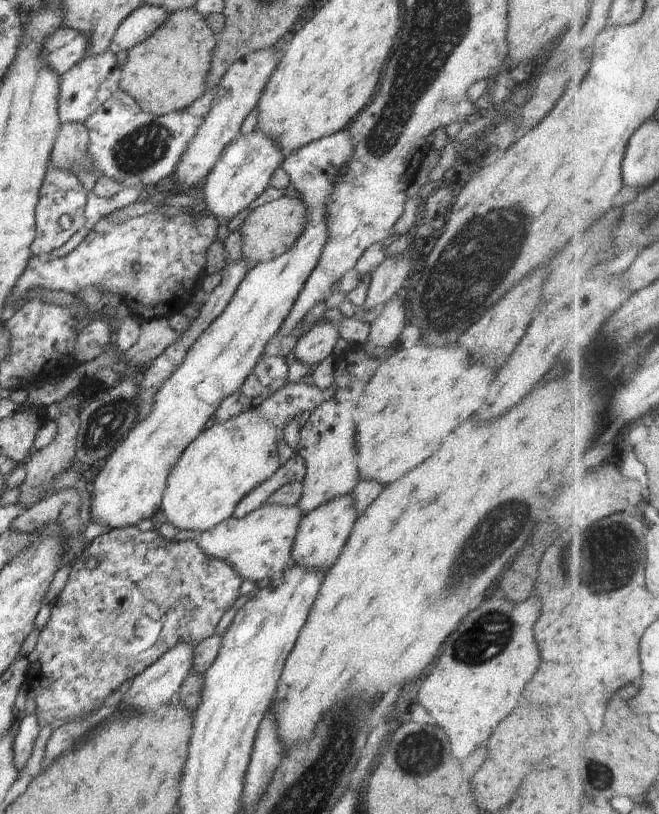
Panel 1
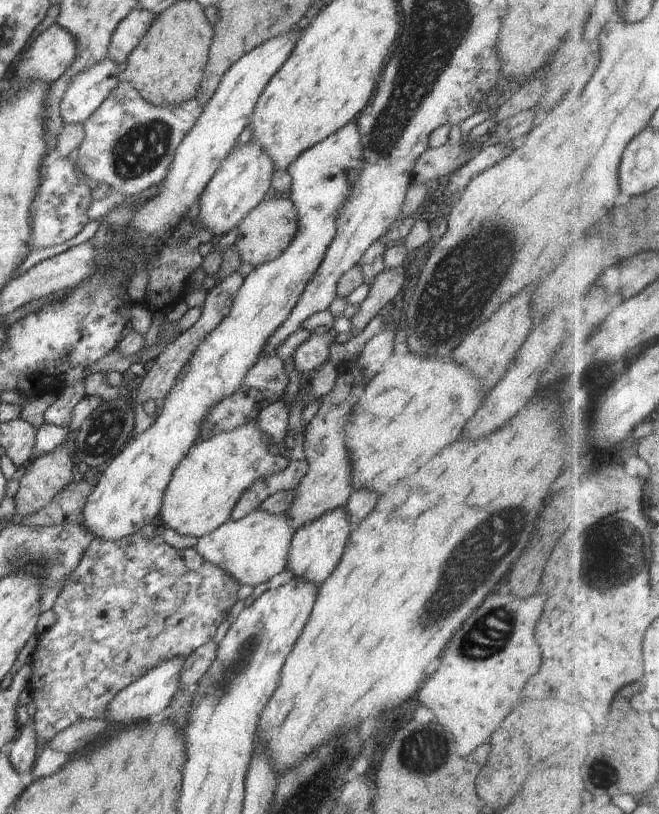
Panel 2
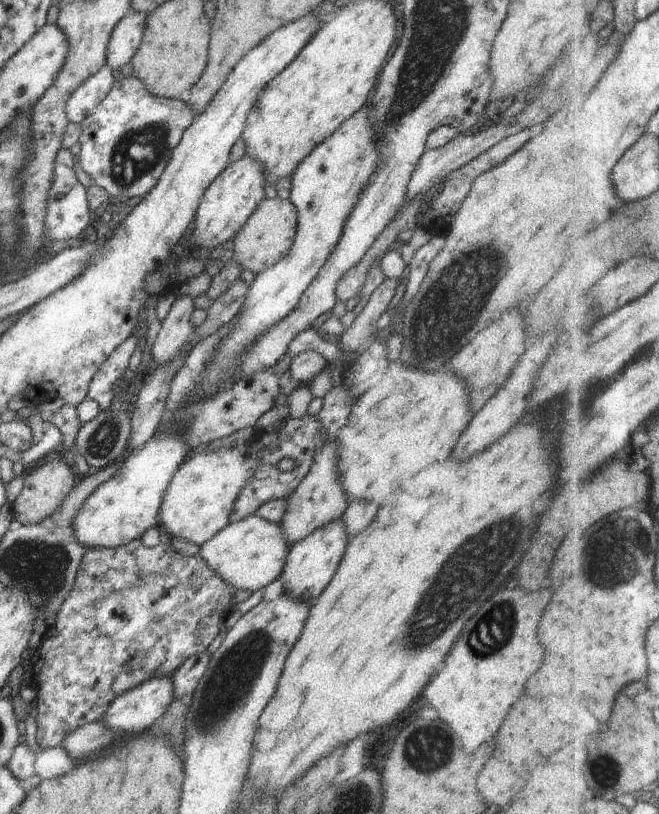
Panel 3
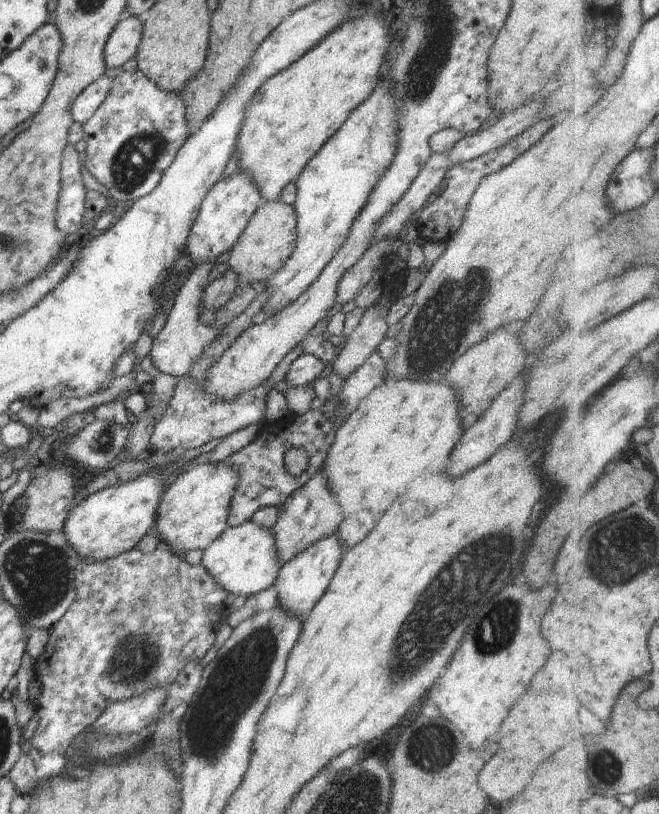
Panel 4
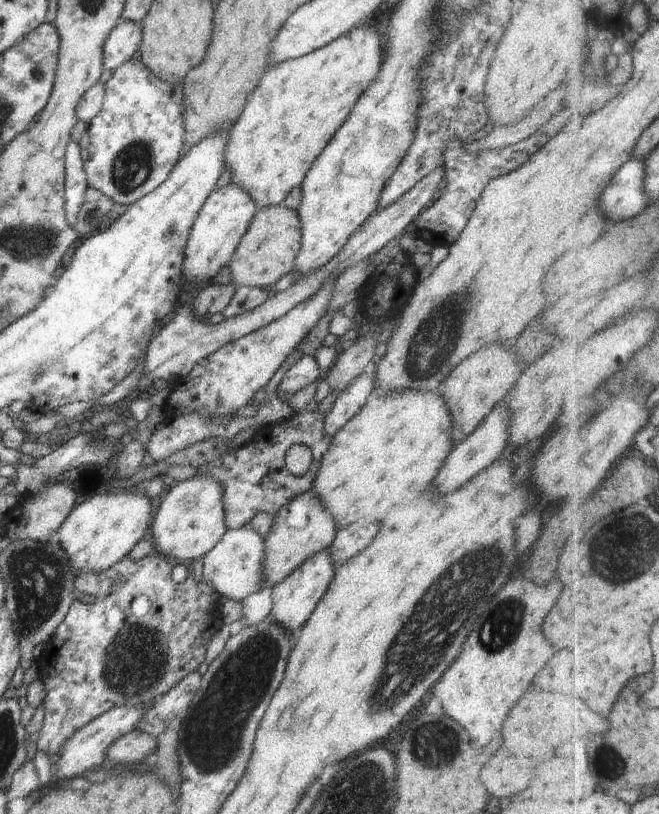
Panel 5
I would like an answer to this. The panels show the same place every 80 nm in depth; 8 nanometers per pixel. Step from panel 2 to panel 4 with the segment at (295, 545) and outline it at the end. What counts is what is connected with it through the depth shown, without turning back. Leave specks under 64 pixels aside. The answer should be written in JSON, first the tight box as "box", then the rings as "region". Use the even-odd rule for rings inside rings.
{"box":[273,532,344,619],"region":[[[336,532],[312,543],[305,551],[301,551],[299,555],[281,566],[273,584],[279,607],[292,617],[304,619],[328,588],[344,552]]]}

